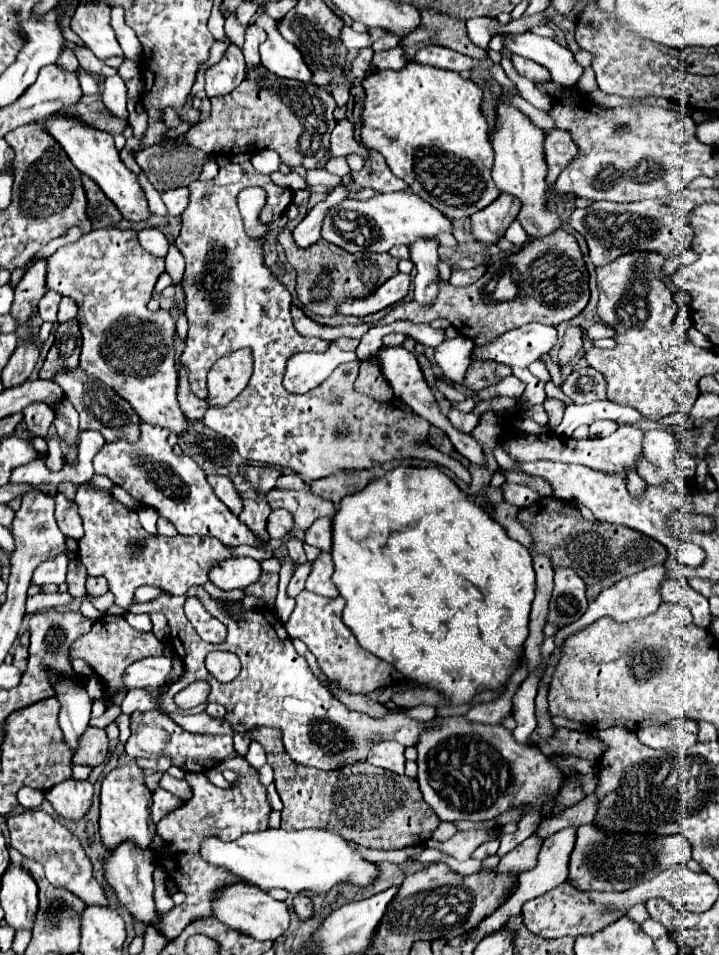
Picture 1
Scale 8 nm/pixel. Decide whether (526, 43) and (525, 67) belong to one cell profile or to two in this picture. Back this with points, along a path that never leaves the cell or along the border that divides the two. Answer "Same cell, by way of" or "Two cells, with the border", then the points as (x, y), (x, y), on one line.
Two cells, with the border (514, 54), (528, 58), (547, 68), (551, 73), (552, 81)

